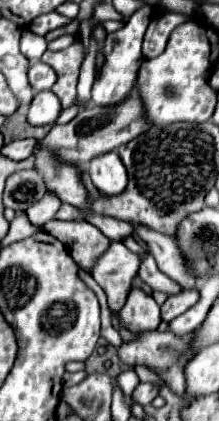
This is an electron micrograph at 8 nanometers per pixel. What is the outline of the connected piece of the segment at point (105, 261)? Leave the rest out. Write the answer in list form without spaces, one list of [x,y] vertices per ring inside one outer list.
[[[111,241],[107,253],[97,261],[93,279],[103,287],[111,311],[119,311],[125,305],[139,265],[141,257],[137,253],[131,253],[121,241]]]

